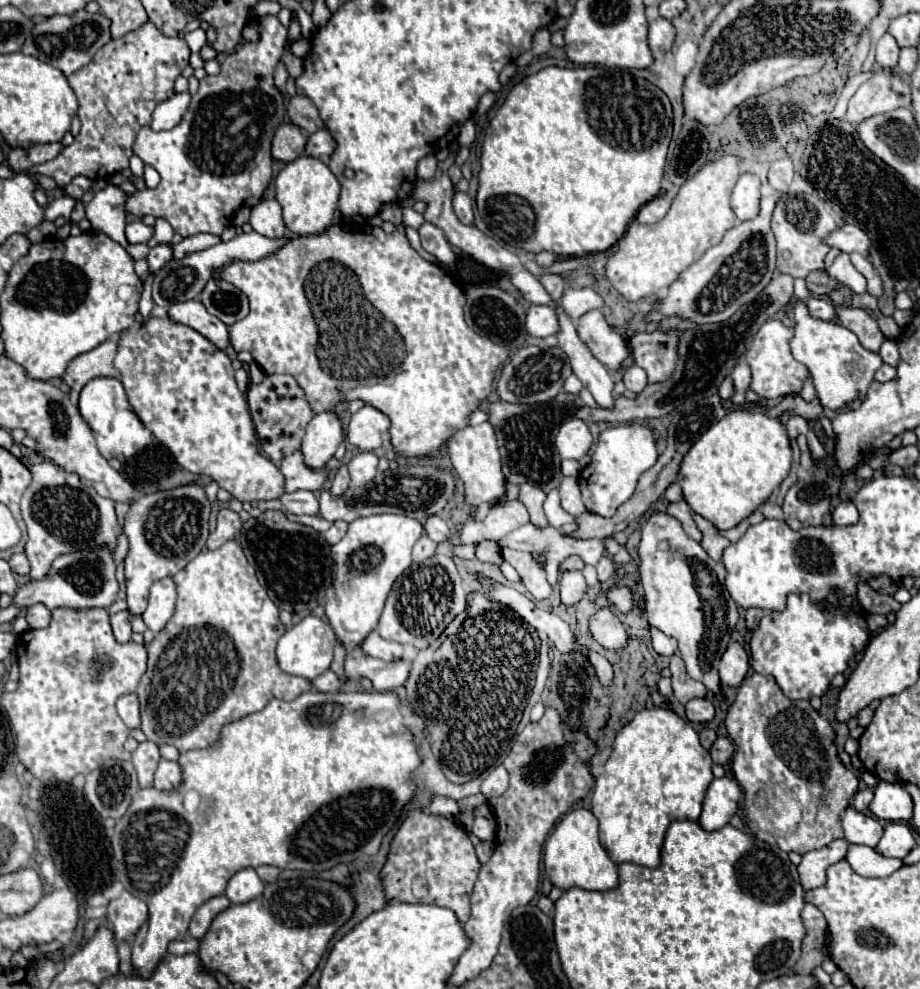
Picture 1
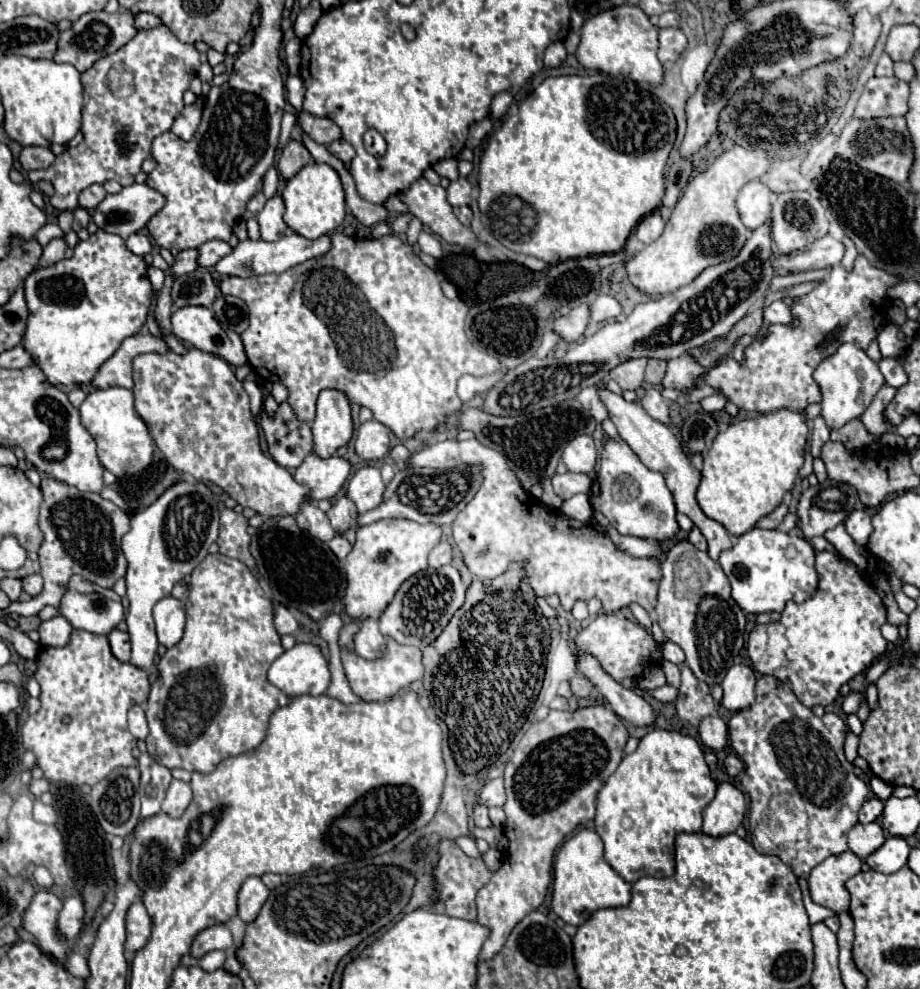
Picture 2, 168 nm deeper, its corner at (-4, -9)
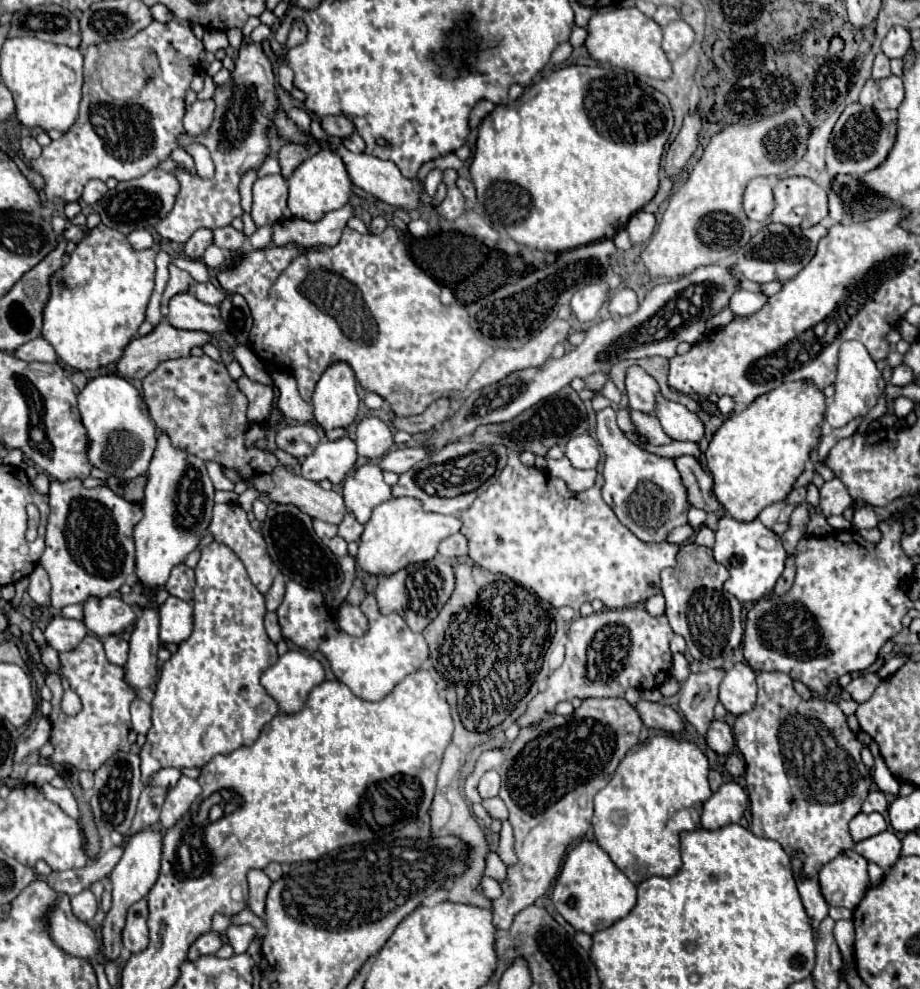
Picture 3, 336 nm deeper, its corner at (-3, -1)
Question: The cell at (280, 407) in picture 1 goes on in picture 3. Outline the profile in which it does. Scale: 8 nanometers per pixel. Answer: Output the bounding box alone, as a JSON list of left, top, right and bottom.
[275,424,319,458]

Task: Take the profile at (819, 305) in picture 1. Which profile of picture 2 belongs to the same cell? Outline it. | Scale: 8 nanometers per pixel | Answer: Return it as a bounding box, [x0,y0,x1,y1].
[762,300,792,324]

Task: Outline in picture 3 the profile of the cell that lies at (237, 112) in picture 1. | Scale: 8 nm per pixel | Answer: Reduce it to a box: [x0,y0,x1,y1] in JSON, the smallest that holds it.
[155,42,279,244]

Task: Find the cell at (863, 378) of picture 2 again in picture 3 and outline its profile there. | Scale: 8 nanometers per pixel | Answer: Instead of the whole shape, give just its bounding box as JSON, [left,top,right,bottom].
[825,340,885,428]

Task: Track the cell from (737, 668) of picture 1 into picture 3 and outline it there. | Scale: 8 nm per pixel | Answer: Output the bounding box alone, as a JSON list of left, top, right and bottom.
[719,662,757,716]

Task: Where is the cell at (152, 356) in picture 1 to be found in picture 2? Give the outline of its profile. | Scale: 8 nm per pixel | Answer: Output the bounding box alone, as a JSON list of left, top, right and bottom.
[132,348,312,516]

